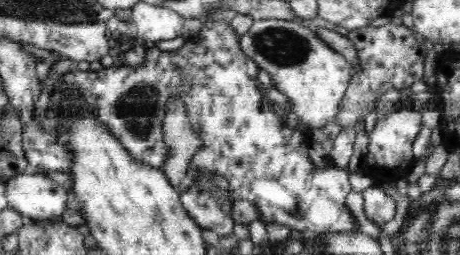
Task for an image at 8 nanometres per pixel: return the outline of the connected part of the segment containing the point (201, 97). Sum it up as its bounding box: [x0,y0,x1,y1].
[22,20,357,233]

